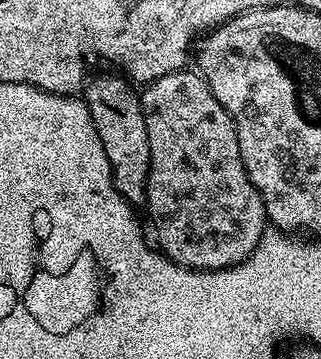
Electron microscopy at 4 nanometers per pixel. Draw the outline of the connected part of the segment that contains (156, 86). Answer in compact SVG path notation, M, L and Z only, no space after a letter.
M180 70L157 78L142 89L145 130L149 130L149 178L145 211L151 215L158 247L175 264L212 272L240 264L261 242L268 227L267 211L241 162L237 130L231 115L213 98L198 71Z

